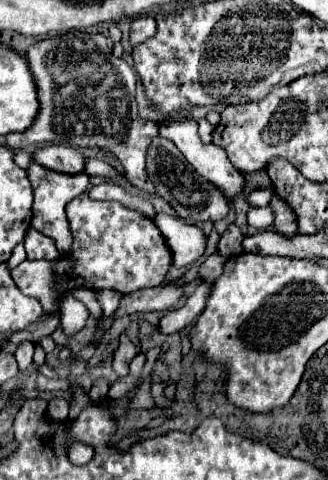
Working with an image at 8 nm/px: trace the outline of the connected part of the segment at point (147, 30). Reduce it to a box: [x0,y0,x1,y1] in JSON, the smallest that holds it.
[130,16,156,46]

